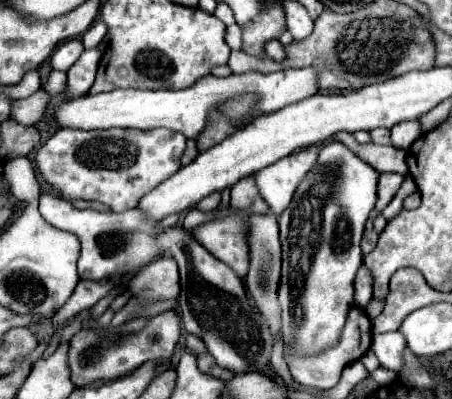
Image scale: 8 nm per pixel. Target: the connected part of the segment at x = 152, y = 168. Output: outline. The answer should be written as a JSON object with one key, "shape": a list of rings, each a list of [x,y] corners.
{"shape":[[[61,128],[57,130],[35,154],[35,166],[39,170],[39,174],[43,176],[43,180],[61,196],[65,198],[67,202],[73,202],[73,200],[95,200],[97,202],[103,202],[107,204],[113,212],[125,212],[125,210],[131,210],[137,206],[139,198],[147,192],[147,190],[153,190],[157,184],[161,184],[163,180],[167,180],[171,174],[175,174],[179,168],[181,168],[181,156],[183,156],[183,150],[185,150],[185,136],[179,134],[179,132],[173,132],[173,130],[167,130],[167,128],[155,128],[155,130],[119,130],[119,128],[111,128],[111,130],[91,130],[91,132],[85,132],[85,130],[71,130],[71,128]]]}

